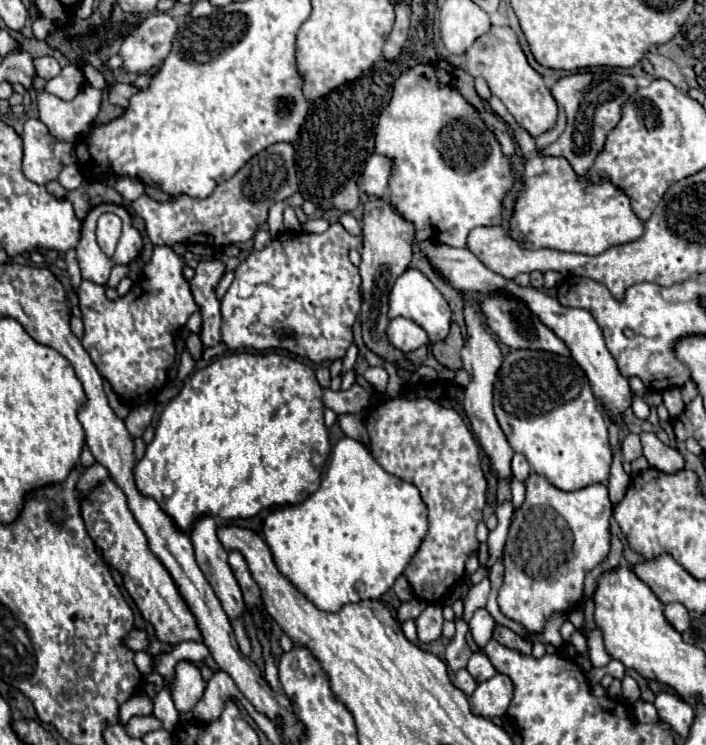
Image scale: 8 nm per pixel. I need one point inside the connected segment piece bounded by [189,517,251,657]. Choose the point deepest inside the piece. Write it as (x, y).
(211, 557)

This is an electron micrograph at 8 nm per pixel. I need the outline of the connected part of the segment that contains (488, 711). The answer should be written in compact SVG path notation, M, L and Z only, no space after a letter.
M495 675L489 681L477 685L471 695L471 709L481 717L503 717L513 697L513 683L507 675Z

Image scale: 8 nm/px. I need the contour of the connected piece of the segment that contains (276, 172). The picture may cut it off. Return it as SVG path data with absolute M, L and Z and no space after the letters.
M275 143L251 157L231 179L219 183L213 195L205 199L177 195L173 201L155 201L143 193L133 201L133 211L143 217L147 235L155 245L175 243L203 243L213 247L225 247L231 243L249 241L255 229L267 221L267 211L273 203L289 199L297 191L295 173L295 149L291 143Z

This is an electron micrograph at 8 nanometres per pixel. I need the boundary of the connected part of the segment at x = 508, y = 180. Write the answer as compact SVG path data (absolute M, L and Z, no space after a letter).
M413 71L399 77L387 109L379 115L375 149L395 161L389 179L389 199L397 211L415 225L415 239L419 243L435 237L439 243L451 247L467 247L467 237L473 229L501 225L503 199L515 185L515 167L511 159L503 155L495 133L485 125L481 113L455 85L441 85L437 77L417 75Z

